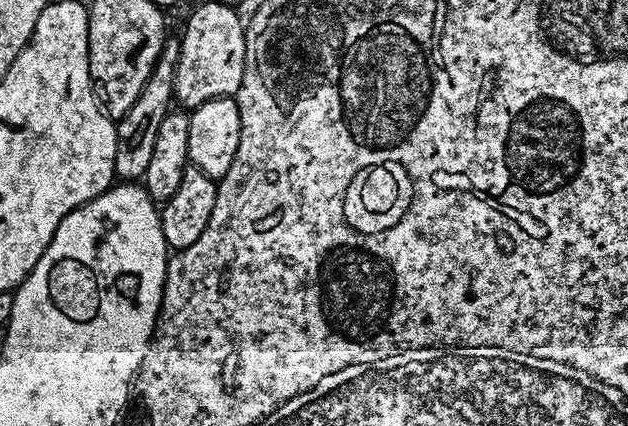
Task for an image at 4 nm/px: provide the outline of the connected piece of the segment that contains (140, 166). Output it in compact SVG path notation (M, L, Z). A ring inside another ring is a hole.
M165 43L150 78L146 78L146 84L142 86L142 94L138 94L138 98L134 98L134 106L130 106L130 110L126 110L126 114L115 121L114 170L121 181L139 181L146 174L146 166L150 166L150 158L154 158L154 142L158 138L162 118L168 116L174 104L174 74L179 56L179 43Z

